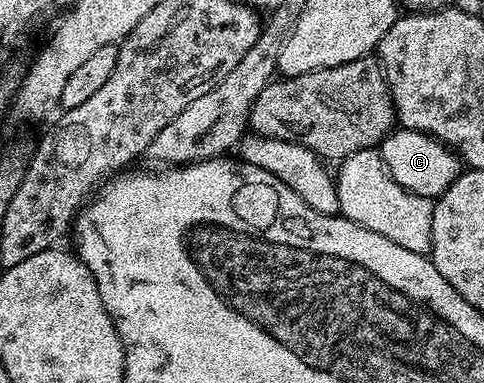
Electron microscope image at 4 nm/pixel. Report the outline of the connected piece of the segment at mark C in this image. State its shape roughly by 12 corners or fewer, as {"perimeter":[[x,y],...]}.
{"perimeter":[[391,129],[386,170],[431,200],[460,173],[457,153],[420,130]]}

